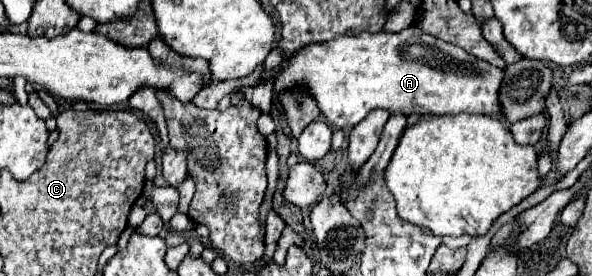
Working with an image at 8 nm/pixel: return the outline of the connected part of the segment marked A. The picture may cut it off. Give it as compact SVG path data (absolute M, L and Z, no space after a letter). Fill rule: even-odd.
M415 25L399 33L337 35L327 43L313 43L299 49L275 69L263 67L259 75L259 83L273 81L275 95L283 91L281 87L309 89L327 123L335 129L351 129L369 111L379 107L405 115L479 113L497 117L507 125L497 103L501 79L501 69L465 53L457 45L423 33ZM277 73L283 73L283 79L275 79Z

